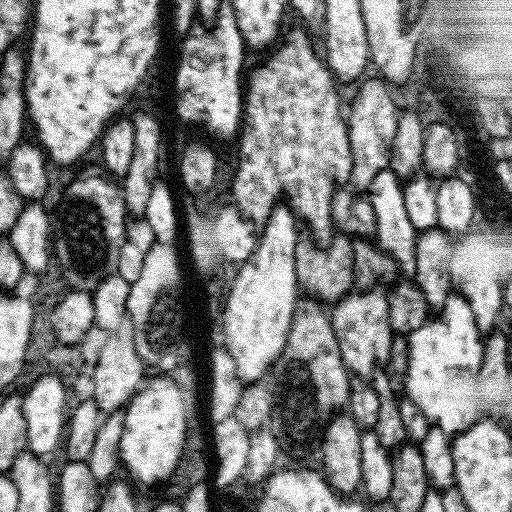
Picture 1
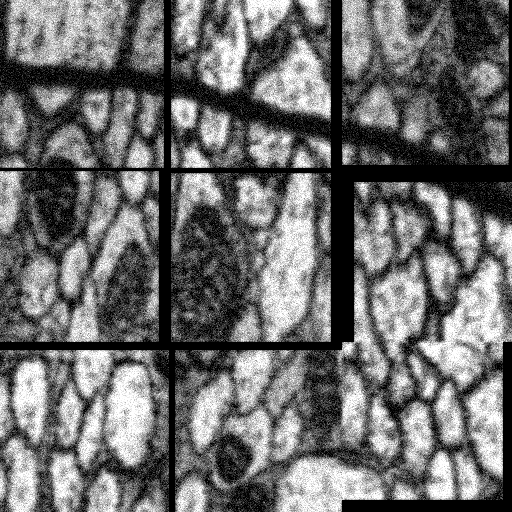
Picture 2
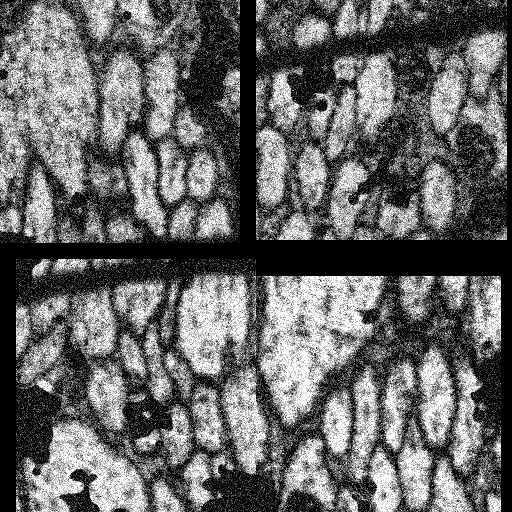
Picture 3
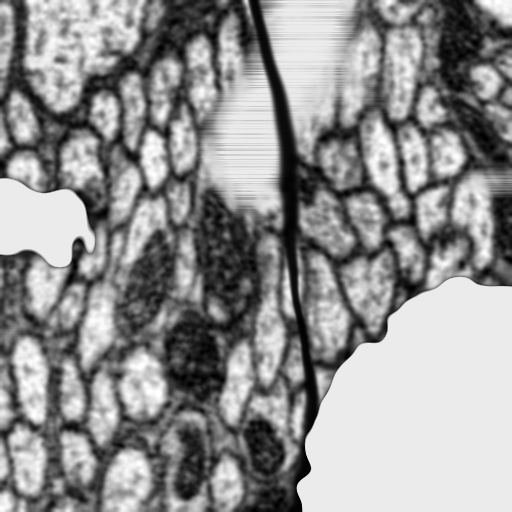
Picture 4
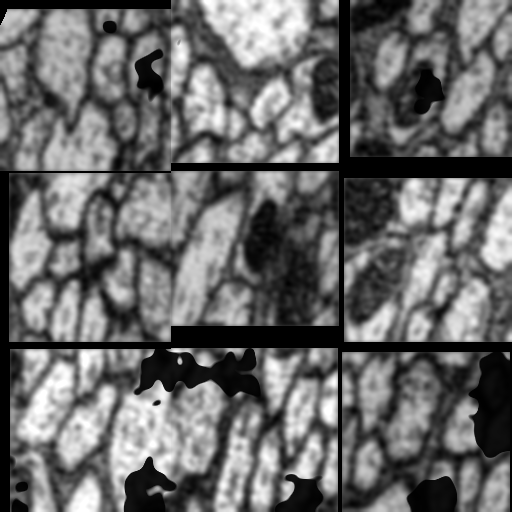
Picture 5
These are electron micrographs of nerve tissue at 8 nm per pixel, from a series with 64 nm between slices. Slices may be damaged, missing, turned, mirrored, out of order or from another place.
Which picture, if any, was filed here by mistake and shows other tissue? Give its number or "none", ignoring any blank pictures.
none

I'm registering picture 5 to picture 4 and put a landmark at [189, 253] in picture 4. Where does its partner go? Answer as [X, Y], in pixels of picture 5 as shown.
[334, 260]

